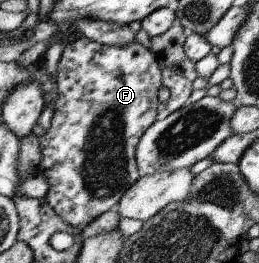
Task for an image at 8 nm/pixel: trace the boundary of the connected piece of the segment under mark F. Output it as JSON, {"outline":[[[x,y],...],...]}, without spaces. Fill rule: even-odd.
{"outline":[[[81,36],[76,41],[67,43],[61,52],[57,62],[57,73],[55,77],[57,95],[52,101],[54,105],[53,115],[46,132],[38,137],[41,159],[37,167],[37,172],[46,179],[48,185],[46,194],[44,195],[47,205],[51,206],[51,209],[63,220],[63,223],[66,223],[69,227],[78,229],[80,234],[86,225],[89,225],[91,221],[99,217],[99,214],[114,209],[123,193],[140,177],[135,165],[134,147],[137,145],[140,135],[155,121],[155,115],[157,115],[155,112],[158,104],[157,91],[159,91],[159,87],[162,86],[162,75],[158,64],[154,54],[144,49],[137,42],[131,42],[123,47],[106,46],[92,42],[85,36]]]}

